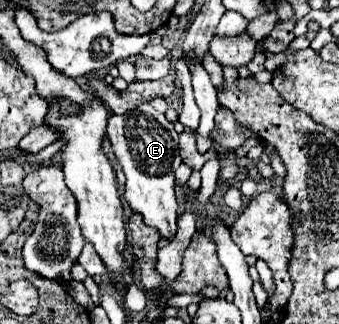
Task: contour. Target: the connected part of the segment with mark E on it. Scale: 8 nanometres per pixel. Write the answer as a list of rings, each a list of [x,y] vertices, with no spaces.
[[[141,105],[123,115],[111,115],[107,137],[111,151],[119,161],[127,185],[125,199],[135,213],[141,213],[147,225],[155,225],[161,237],[169,237],[177,229],[177,199],[175,199],[175,169],[181,165],[179,133],[173,123],[151,105]]]

